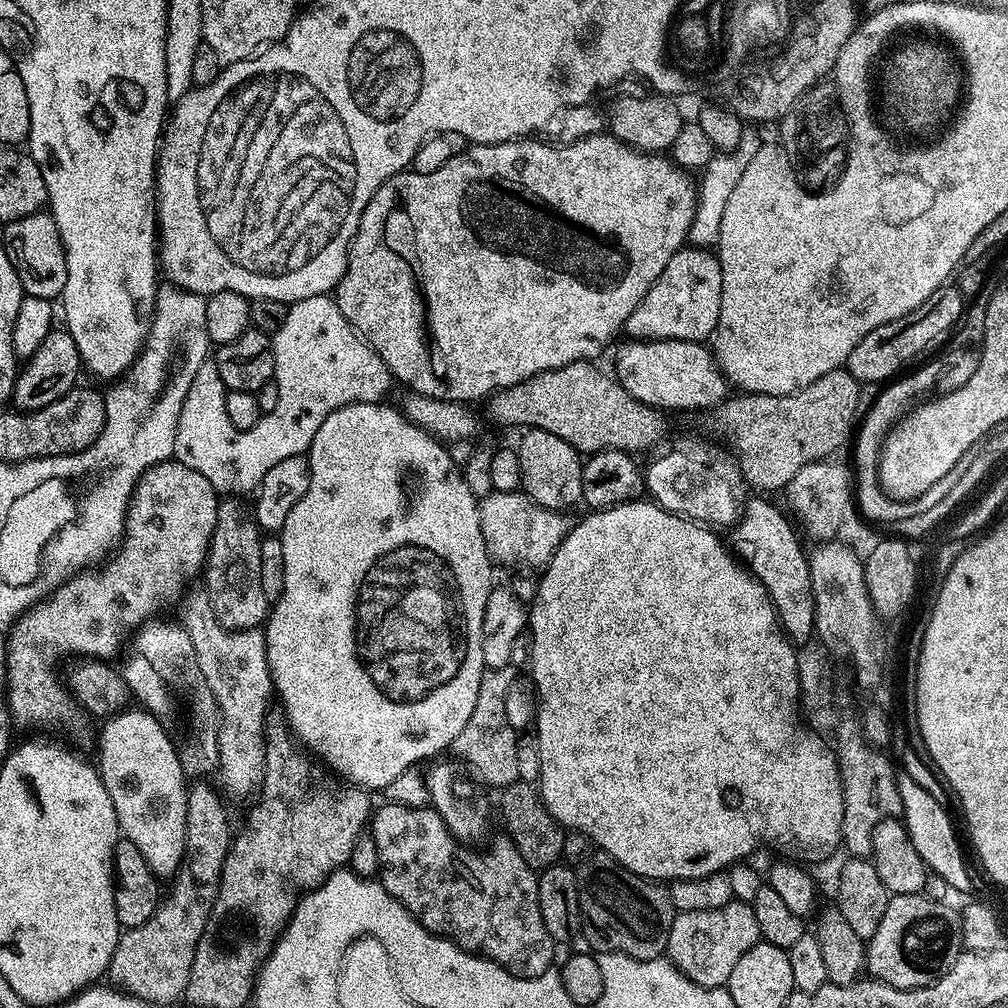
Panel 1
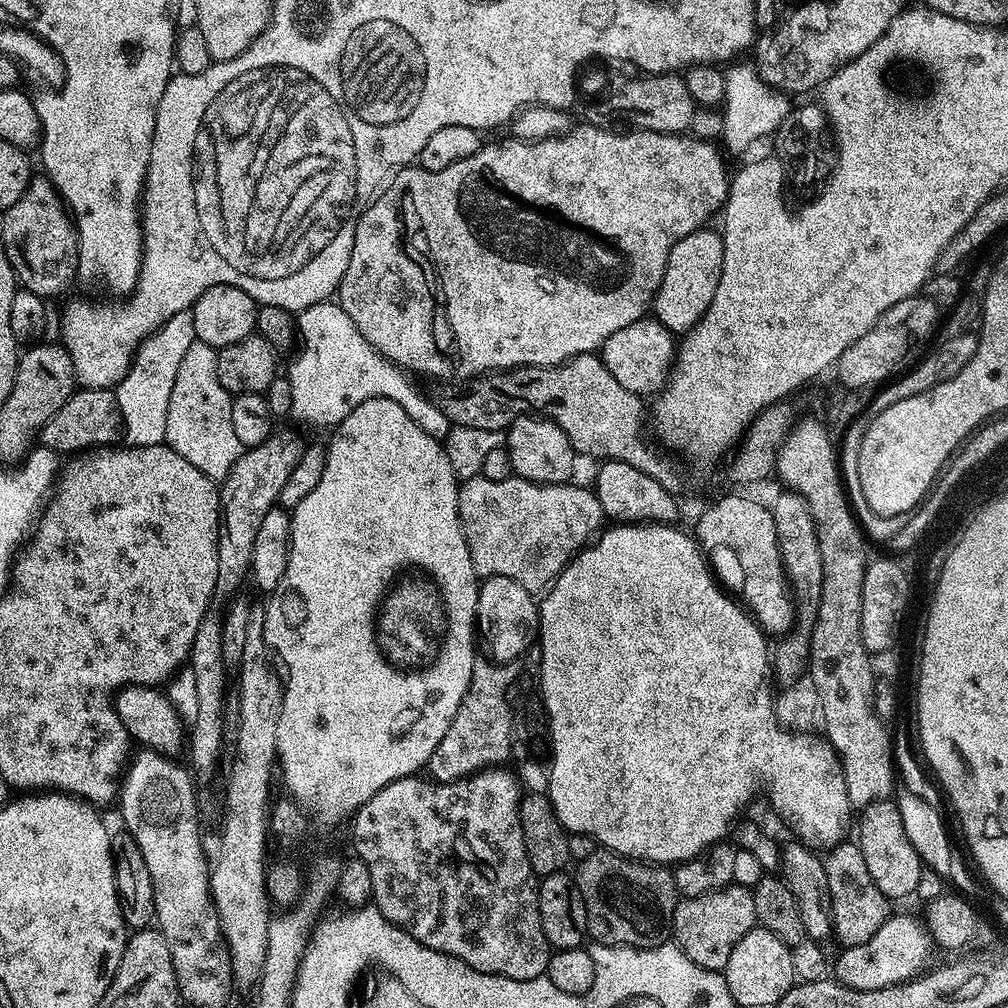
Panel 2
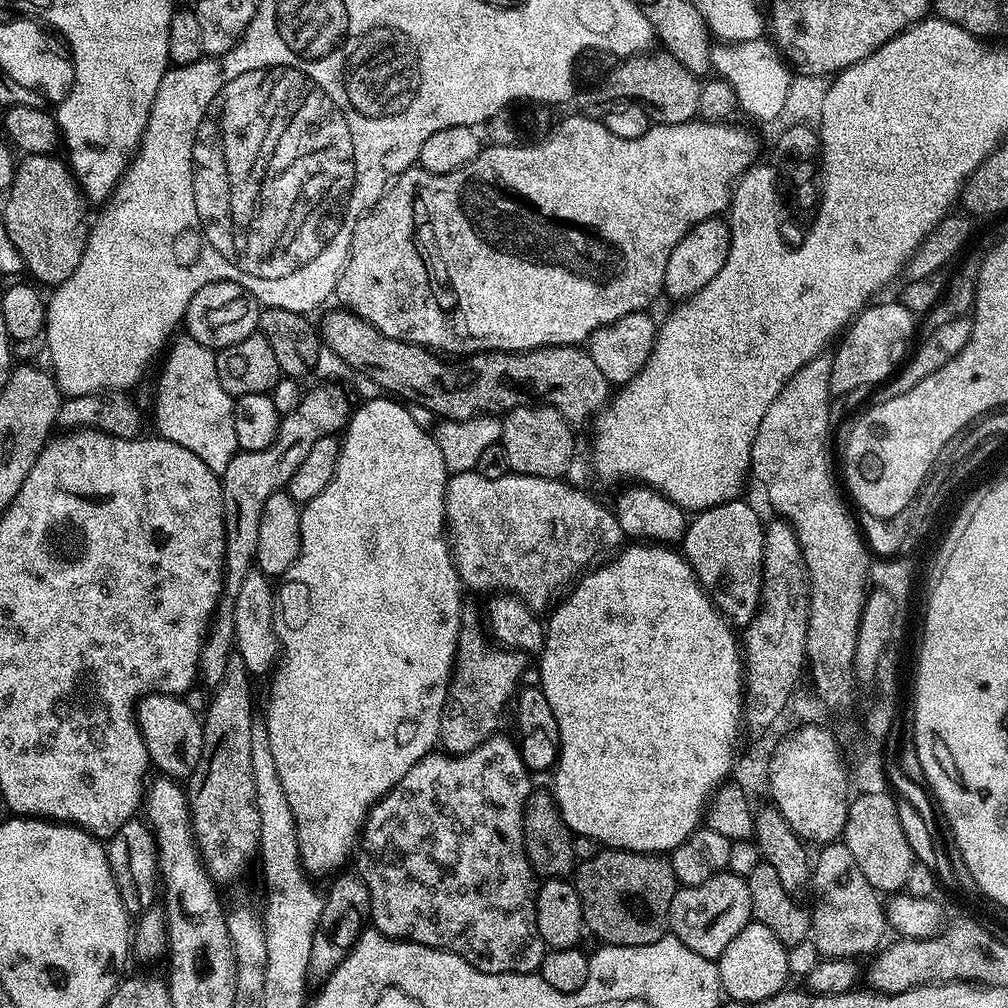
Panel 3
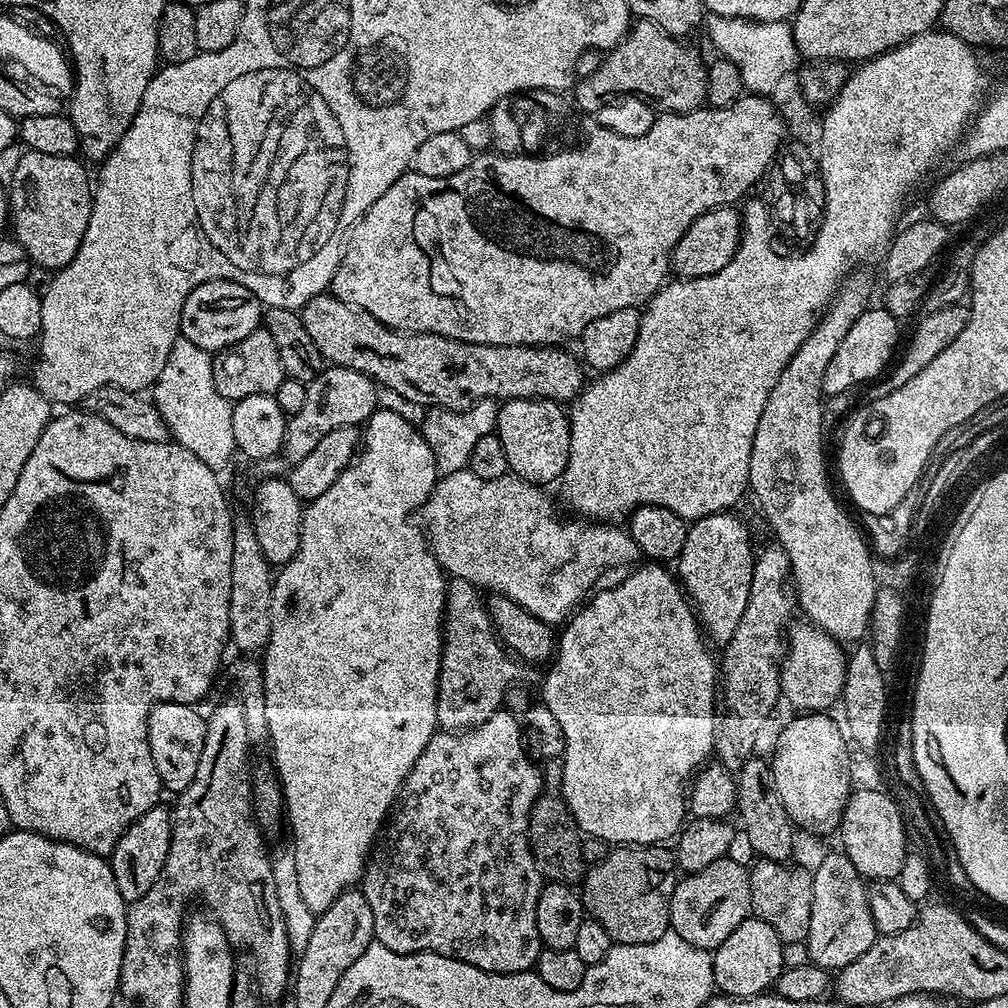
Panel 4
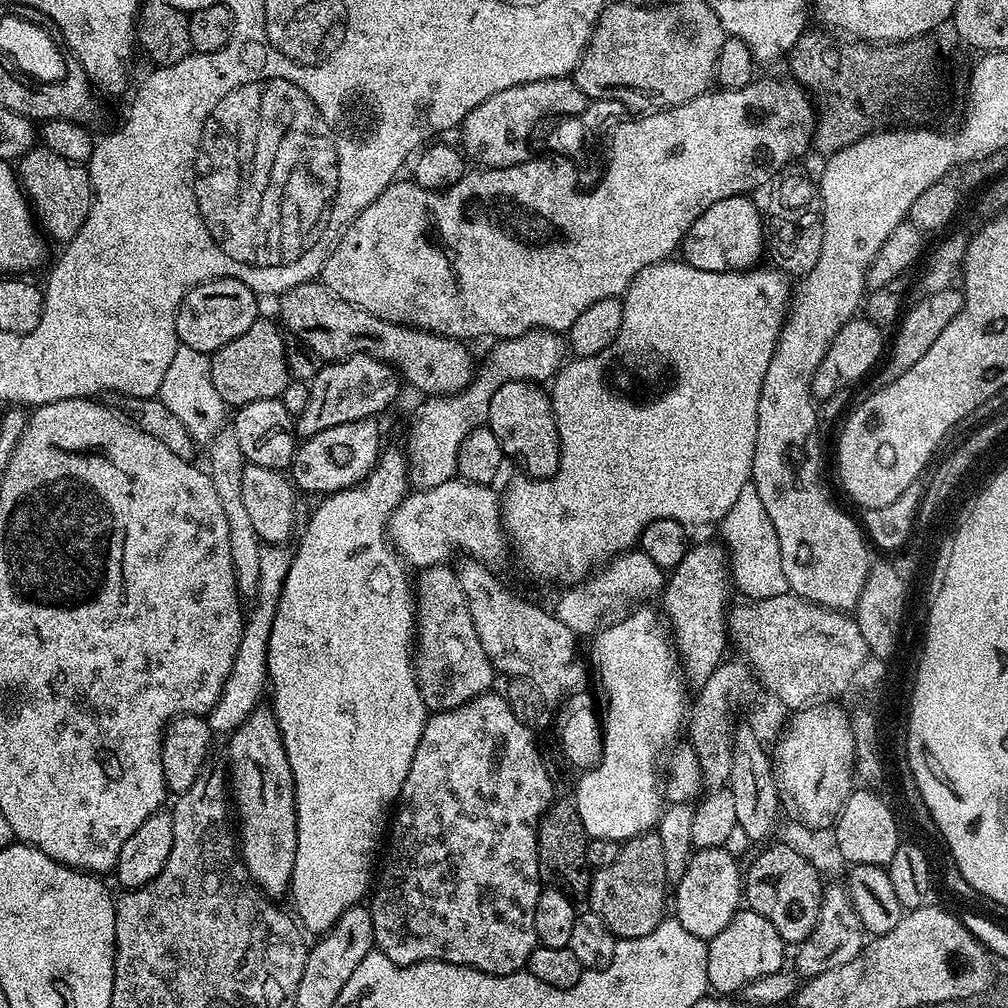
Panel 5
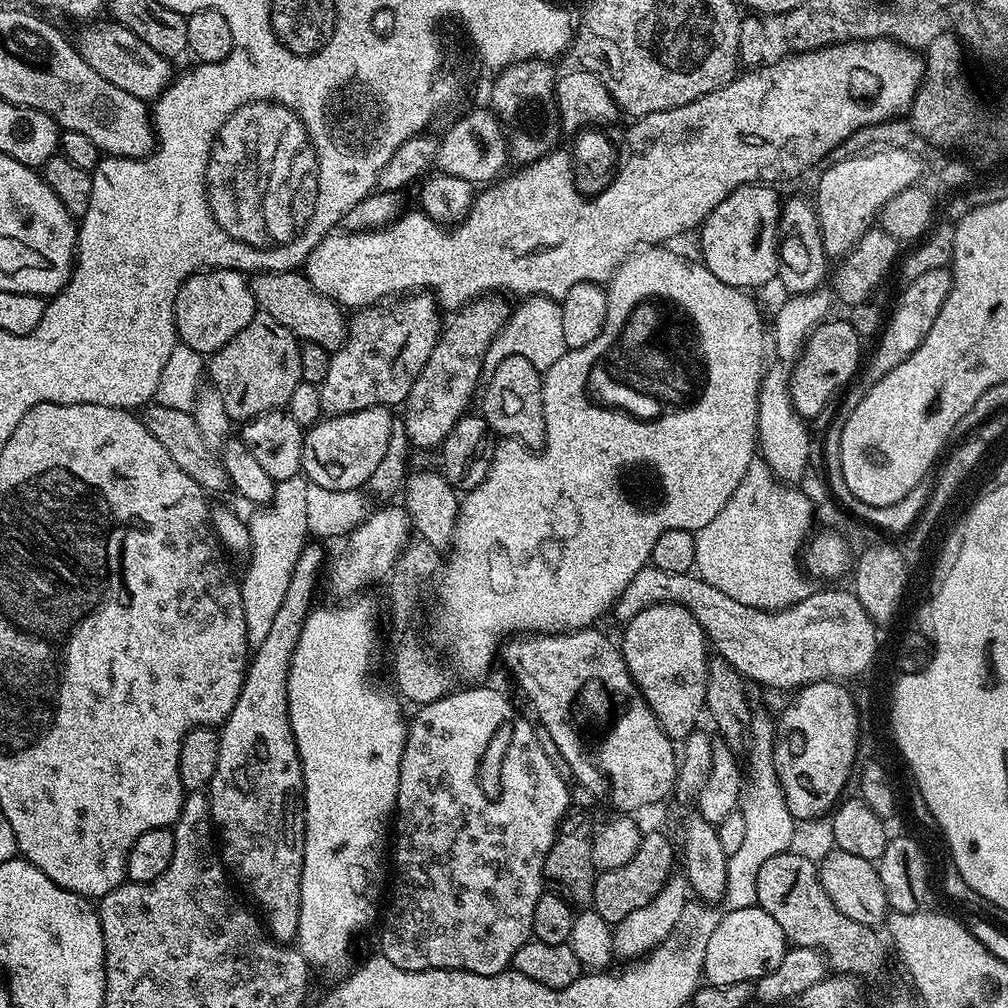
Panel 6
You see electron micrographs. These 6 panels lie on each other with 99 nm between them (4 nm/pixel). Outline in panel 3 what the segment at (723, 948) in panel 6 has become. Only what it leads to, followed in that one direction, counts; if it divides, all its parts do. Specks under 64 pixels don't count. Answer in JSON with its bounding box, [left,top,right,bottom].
[718,922,790,1005]

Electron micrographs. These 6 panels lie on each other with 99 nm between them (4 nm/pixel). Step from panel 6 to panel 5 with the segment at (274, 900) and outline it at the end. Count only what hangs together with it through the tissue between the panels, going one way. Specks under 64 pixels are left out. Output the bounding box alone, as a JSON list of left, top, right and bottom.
[226,707,298,898]

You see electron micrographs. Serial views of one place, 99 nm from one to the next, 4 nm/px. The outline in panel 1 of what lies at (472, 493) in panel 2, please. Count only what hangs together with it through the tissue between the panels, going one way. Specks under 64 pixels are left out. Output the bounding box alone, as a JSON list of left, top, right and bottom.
[479,491,570,570]

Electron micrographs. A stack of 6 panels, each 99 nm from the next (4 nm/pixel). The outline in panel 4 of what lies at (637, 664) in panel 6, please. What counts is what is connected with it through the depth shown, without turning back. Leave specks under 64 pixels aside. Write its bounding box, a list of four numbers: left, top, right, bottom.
[674,512,757,646]

